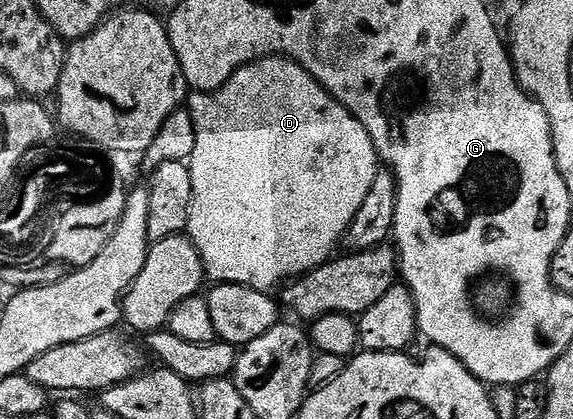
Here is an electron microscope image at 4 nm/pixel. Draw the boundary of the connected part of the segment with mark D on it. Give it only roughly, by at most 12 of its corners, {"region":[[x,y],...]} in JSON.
{"region":[[302,64],[194,92],[206,278],[271,293],[336,254],[381,170]]}

